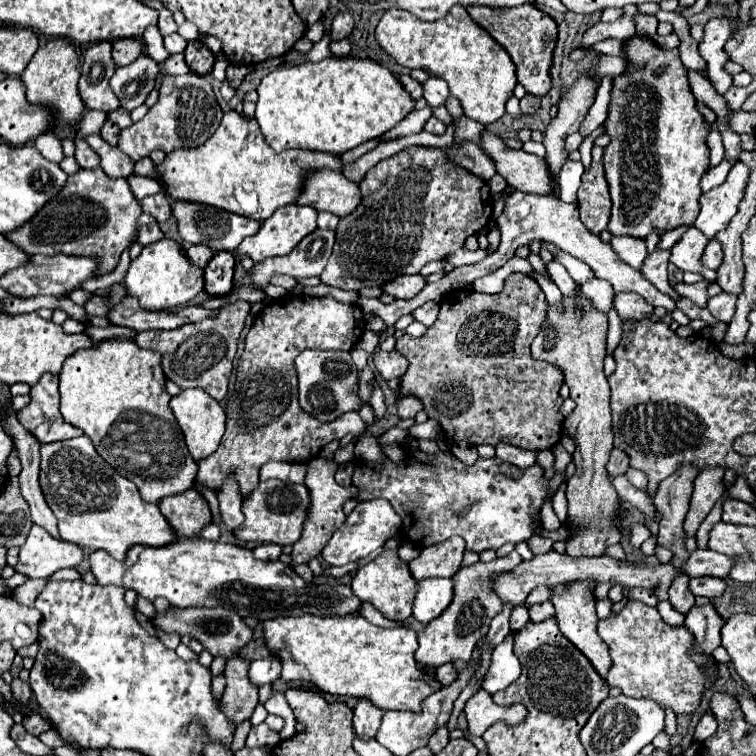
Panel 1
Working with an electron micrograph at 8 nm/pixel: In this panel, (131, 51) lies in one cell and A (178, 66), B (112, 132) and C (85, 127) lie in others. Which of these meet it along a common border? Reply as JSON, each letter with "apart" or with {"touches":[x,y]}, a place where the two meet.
{"A":"apart","B":"apart","C":"apart"}

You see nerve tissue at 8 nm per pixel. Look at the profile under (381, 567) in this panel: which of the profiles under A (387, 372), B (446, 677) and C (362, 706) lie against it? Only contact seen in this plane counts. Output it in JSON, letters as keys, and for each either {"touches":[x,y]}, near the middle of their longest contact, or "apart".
{"A":"apart","B":"apart","C":"apart"}

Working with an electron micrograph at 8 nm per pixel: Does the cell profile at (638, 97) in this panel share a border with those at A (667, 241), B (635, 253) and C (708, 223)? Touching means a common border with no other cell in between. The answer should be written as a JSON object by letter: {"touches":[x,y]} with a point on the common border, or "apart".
{"A":{"touches":[674,228]},"B":{"touches":[629,235]},"C":{"touches":[697,209]}}

